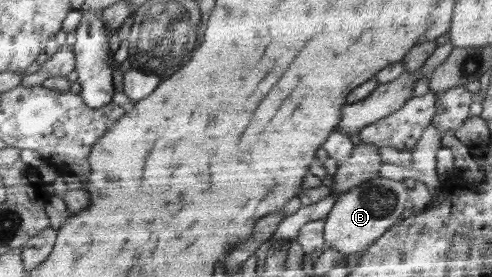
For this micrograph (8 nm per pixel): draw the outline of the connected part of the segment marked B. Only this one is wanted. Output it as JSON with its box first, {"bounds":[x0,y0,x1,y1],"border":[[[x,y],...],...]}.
{"bounds":[325,176,433,255],"border":[[[376,176],[374,179],[361,183],[360,186],[353,187],[348,191],[341,193],[334,202],[330,213],[325,218],[325,243],[327,249],[335,249],[344,255],[362,251],[364,247],[368,247],[370,243],[374,243],[376,239],[392,228],[392,225],[402,217],[402,211],[406,209],[406,201],[412,198],[418,201],[418,209],[424,211],[428,207],[428,203],[432,203],[433,197],[428,195],[428,199],[424,199],[422,195],[428,193],[428,188],[419,181],[416,181],[415,188],[408,189],[404,187],[404,182],[392,181],[392,179]]]}

